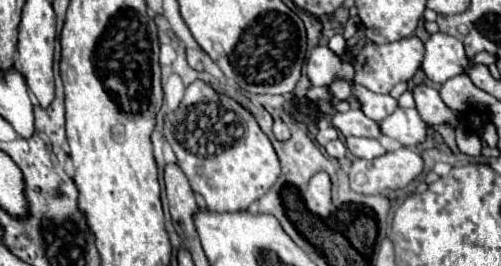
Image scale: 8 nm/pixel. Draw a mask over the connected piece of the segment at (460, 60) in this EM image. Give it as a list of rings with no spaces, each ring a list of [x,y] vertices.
[[[446,33],[430,35],[430,39],[426,41],[426,55],[422,61],[422,69],[430,81],[442,85],[450,77],[464,73],[466,65],[468,57],[464,53],[462,41]]]

